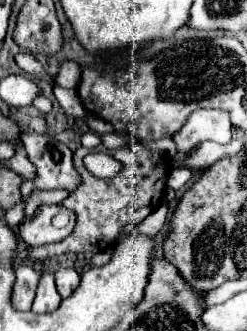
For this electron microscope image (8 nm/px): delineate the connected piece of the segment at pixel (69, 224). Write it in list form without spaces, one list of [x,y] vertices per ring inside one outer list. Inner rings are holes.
[[[46,204],[44,208],[38,208],[32,218],[26,218],[20,224],[20,236],[30,248],[36,248],[64,240],[72,232],[74,224],[76,224],[76,216],[72,210],[64,208],[62,204],[50,204],[50,206]],[[58,214],[66,214],[66,226],[54,224],[54,218]]]

